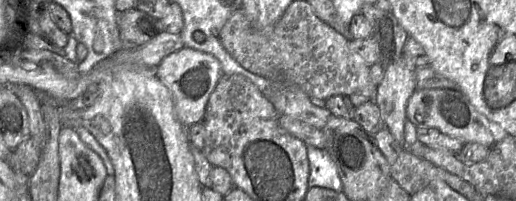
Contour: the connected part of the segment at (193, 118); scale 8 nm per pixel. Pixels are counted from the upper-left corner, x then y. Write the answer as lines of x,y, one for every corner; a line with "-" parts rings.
183,47
161,61
156,68
156,75
172,94
178,120
189,127
202,122
209,97
224,74
220,62
213,55

